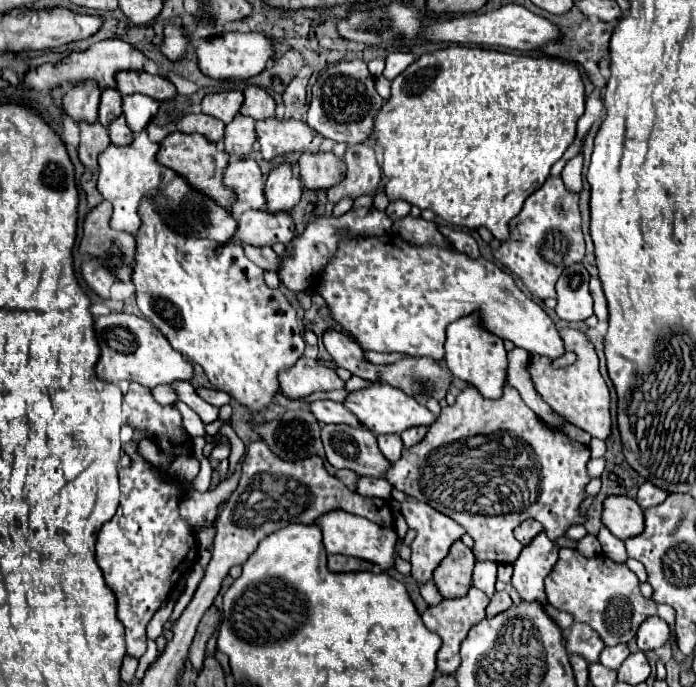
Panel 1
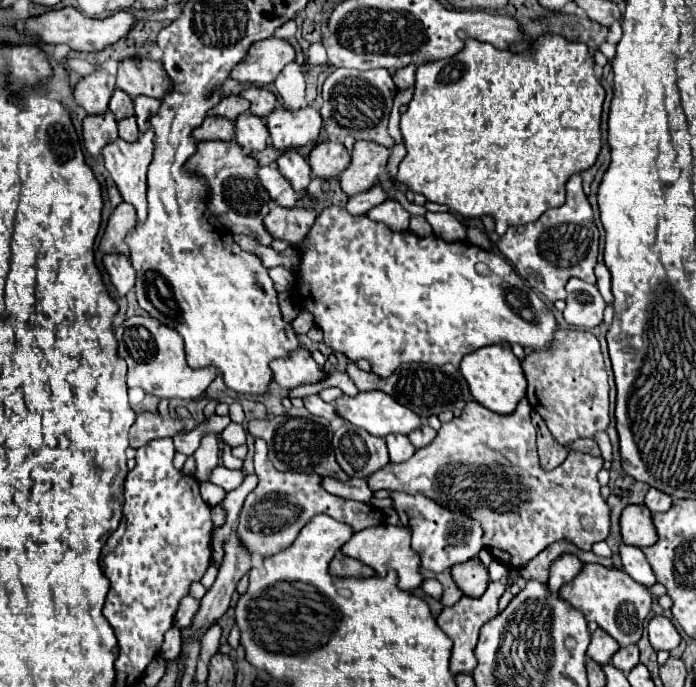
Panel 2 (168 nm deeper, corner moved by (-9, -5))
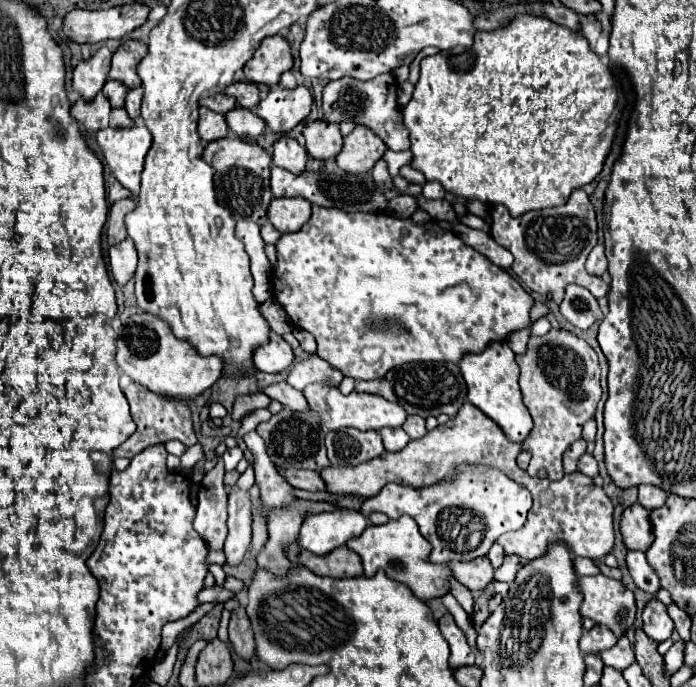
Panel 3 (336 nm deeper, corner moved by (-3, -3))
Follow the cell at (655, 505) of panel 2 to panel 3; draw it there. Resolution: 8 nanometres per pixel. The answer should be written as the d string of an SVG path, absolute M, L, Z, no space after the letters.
M639 485L639 503L649 511L661 507L665 503L665 497L667 493L655 485Z

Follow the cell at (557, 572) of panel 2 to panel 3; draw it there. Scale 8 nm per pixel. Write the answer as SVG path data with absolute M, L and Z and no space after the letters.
M575 557L575 571L579 575L599 575L601 573L597 563L591 559L585 559L585 557Z

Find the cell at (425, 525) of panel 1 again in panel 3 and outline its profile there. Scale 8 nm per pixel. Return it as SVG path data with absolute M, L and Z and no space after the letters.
M455 465L455 473L451 477L421 489L389 483L379 495L361 505L365 517L373 511L383 511L389 519L399 519L401 515L413 517L421 535L433 545L429 557L433 563L471 561L475 557L483 557L499 535L523 527L529 509L531 493L499 469L485 465Z

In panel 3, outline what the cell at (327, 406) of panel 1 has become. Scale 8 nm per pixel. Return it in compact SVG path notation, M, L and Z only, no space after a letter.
M285 381L283 383L273 383L273 385L267 385L261 389L261 393L265 393L269 399L273 401L279 401L283 407L287 409L293 409L293 411L307 411L307 401L303 397L301 391L293 389L291 385L287 385Z

